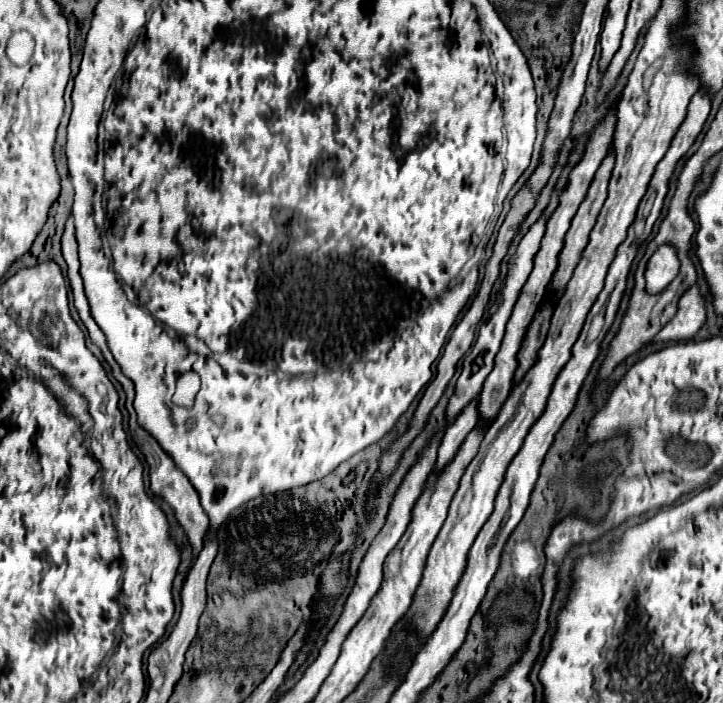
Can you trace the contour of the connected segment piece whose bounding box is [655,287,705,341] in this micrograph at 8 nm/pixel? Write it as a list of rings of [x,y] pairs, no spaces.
[[[697,287],[683,293],[677,315],[659,331],[657,341],[681,341],[691,339],[705,323],[705,305]]]

